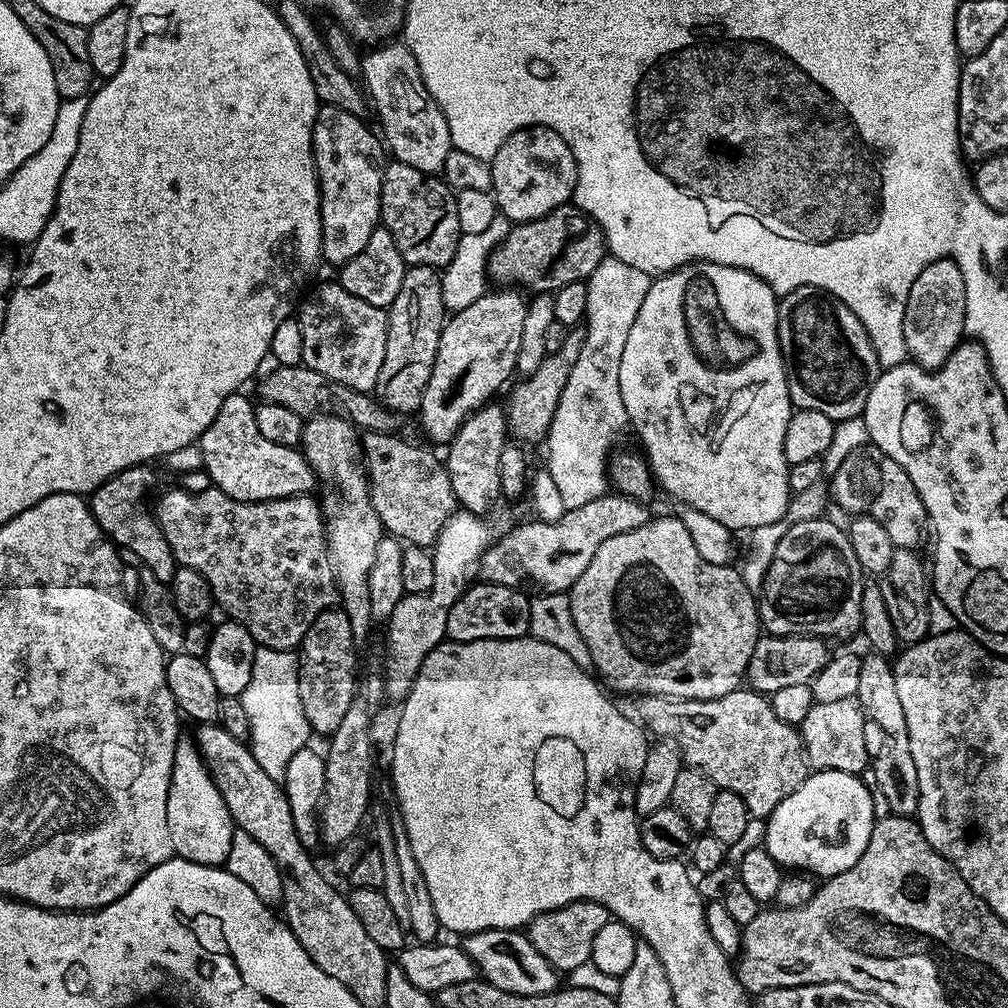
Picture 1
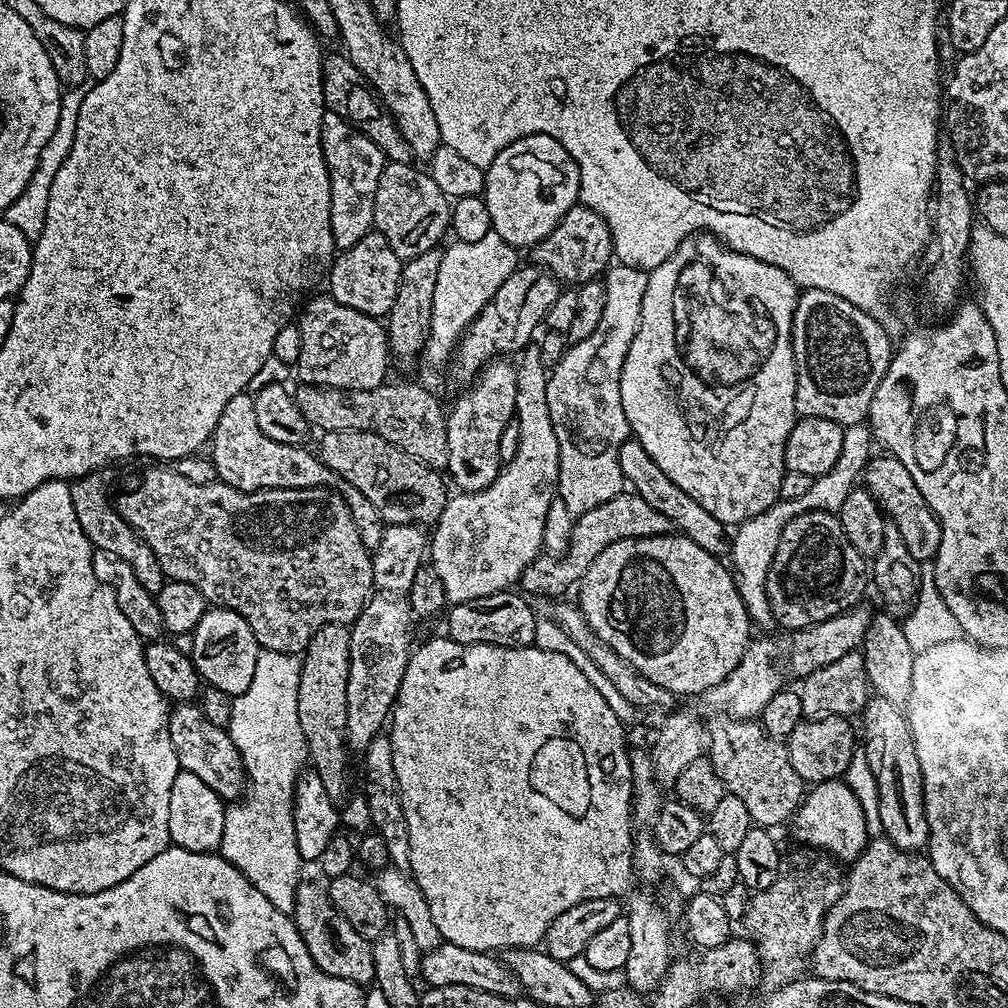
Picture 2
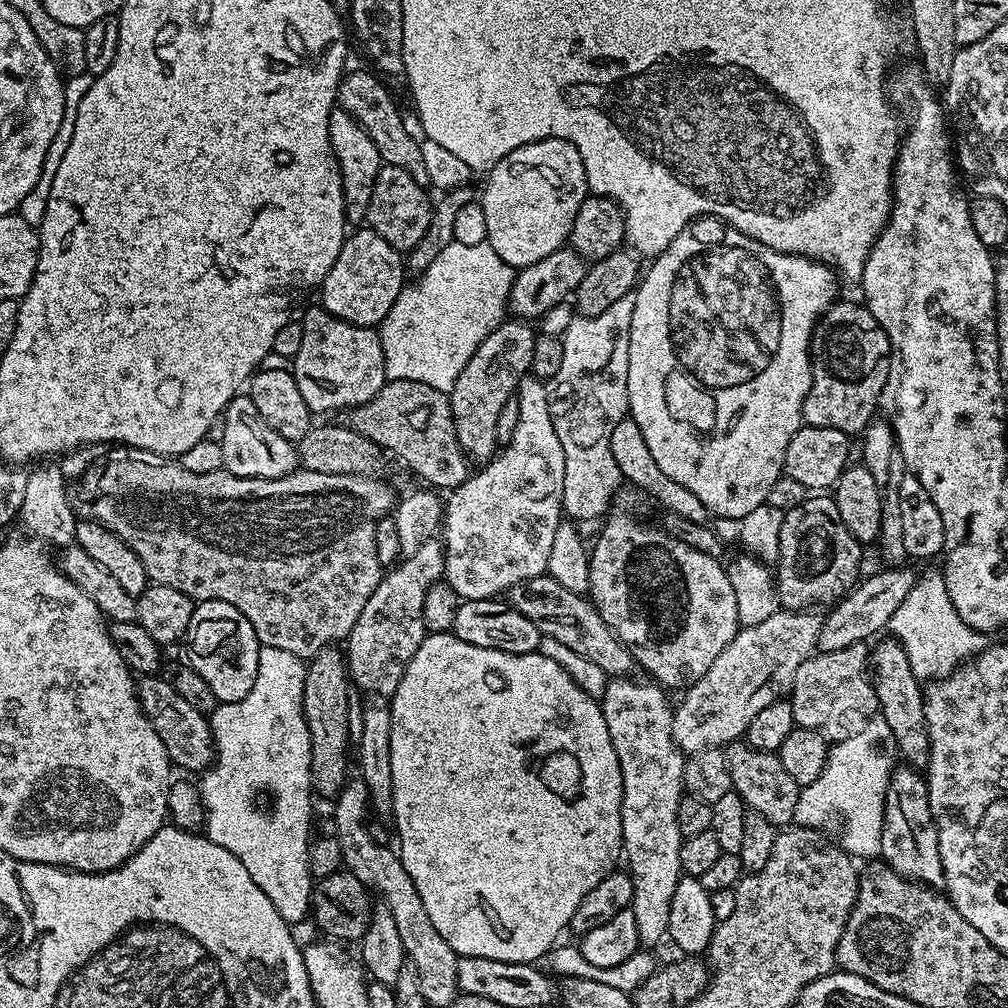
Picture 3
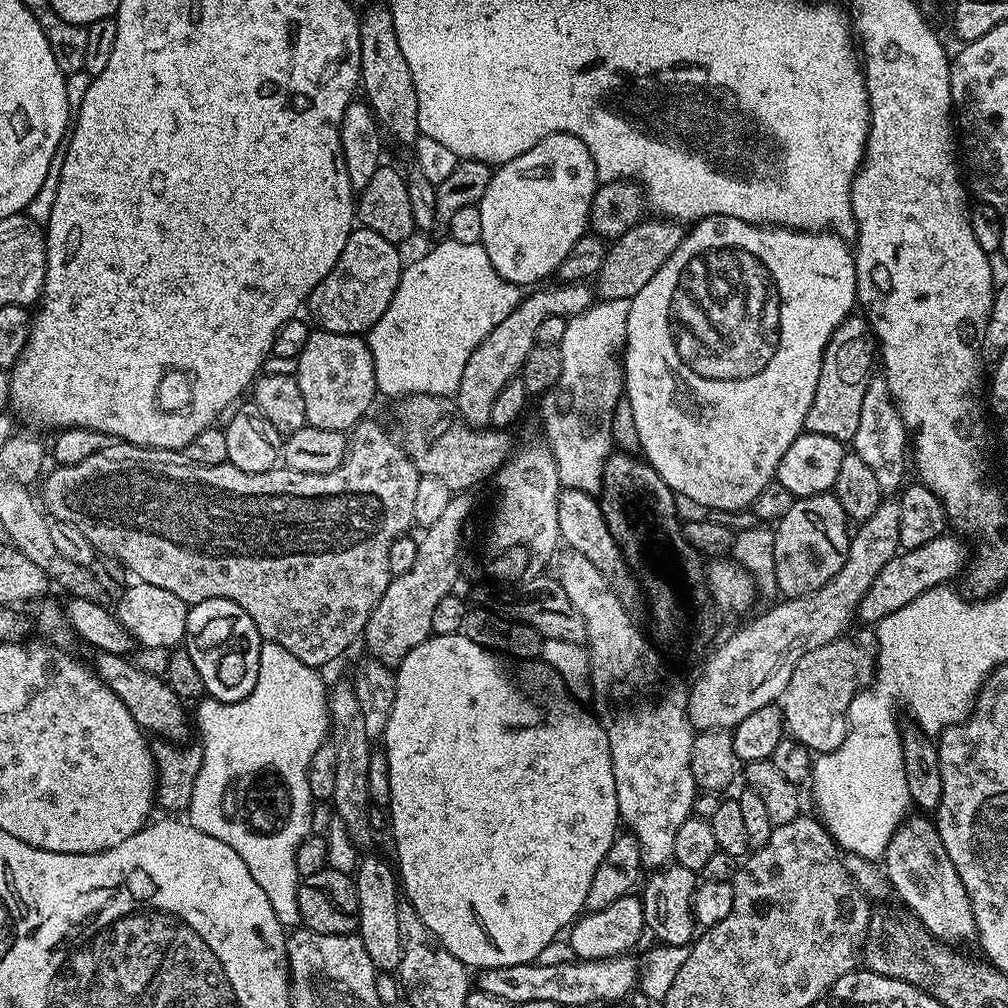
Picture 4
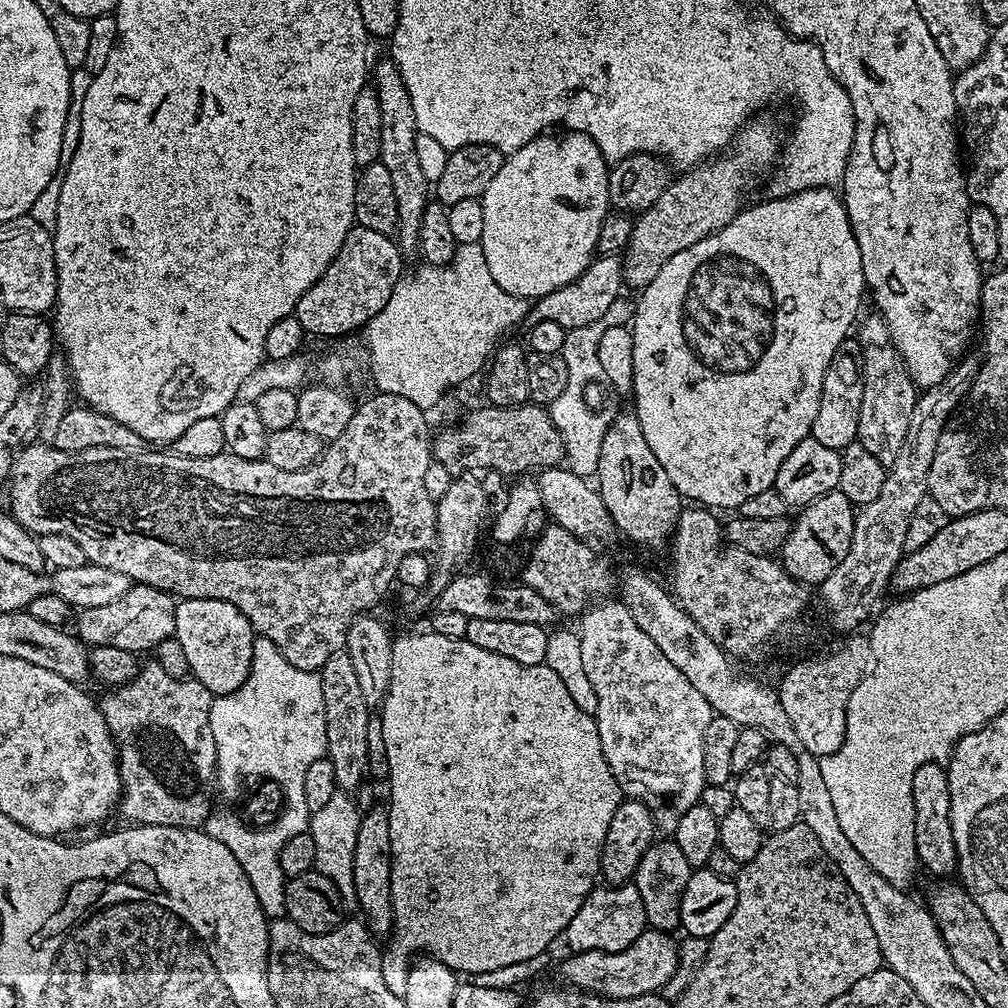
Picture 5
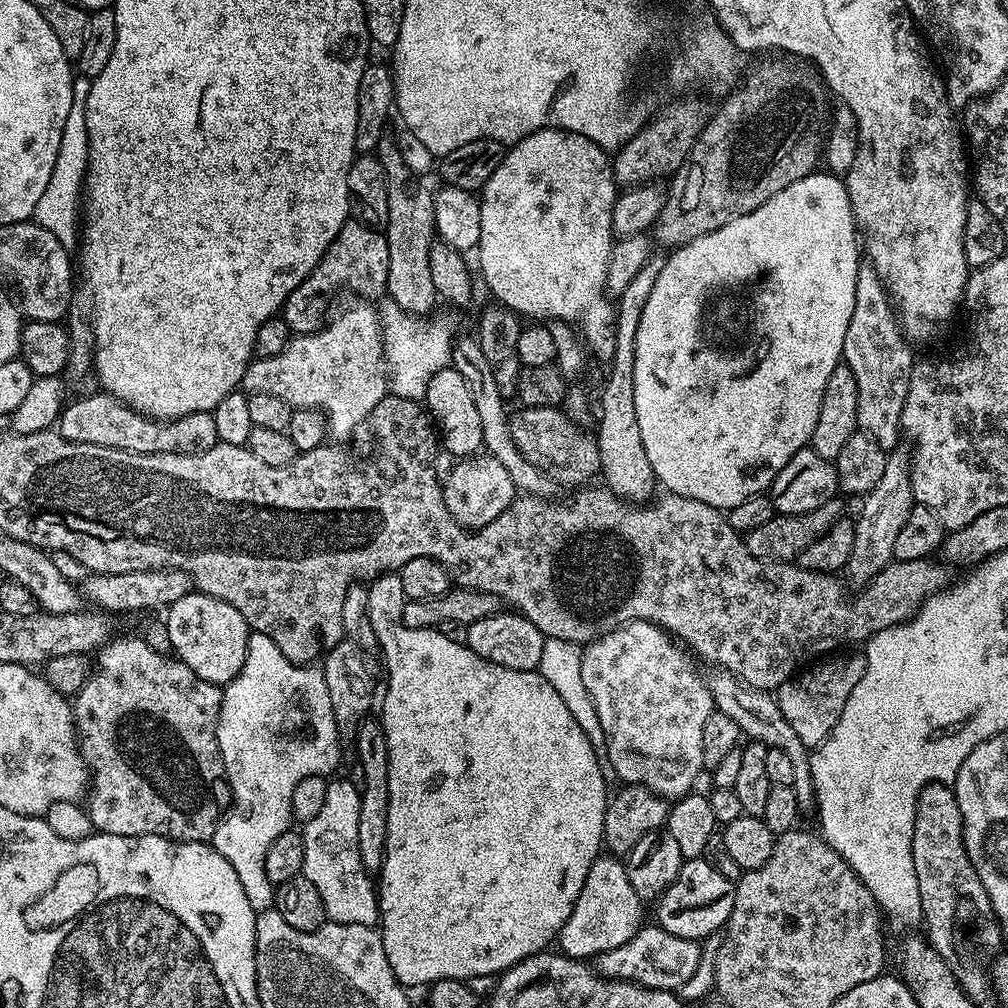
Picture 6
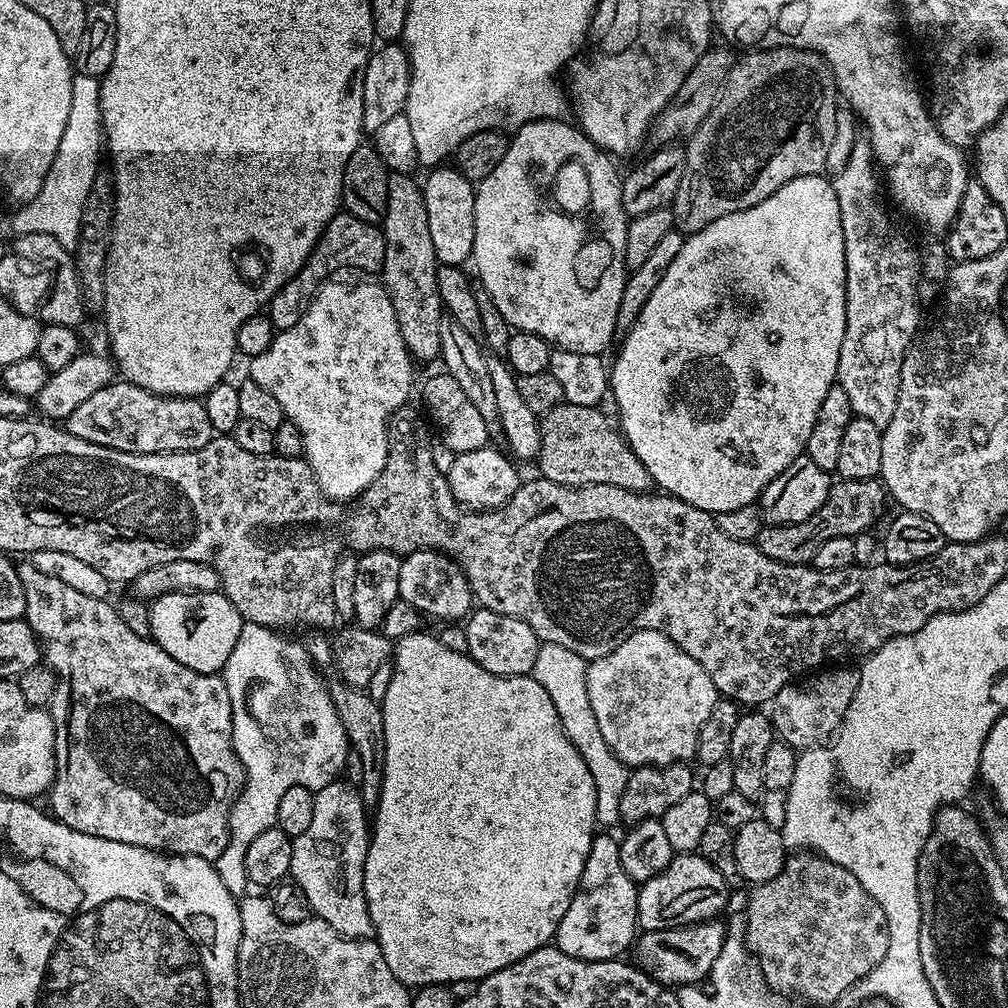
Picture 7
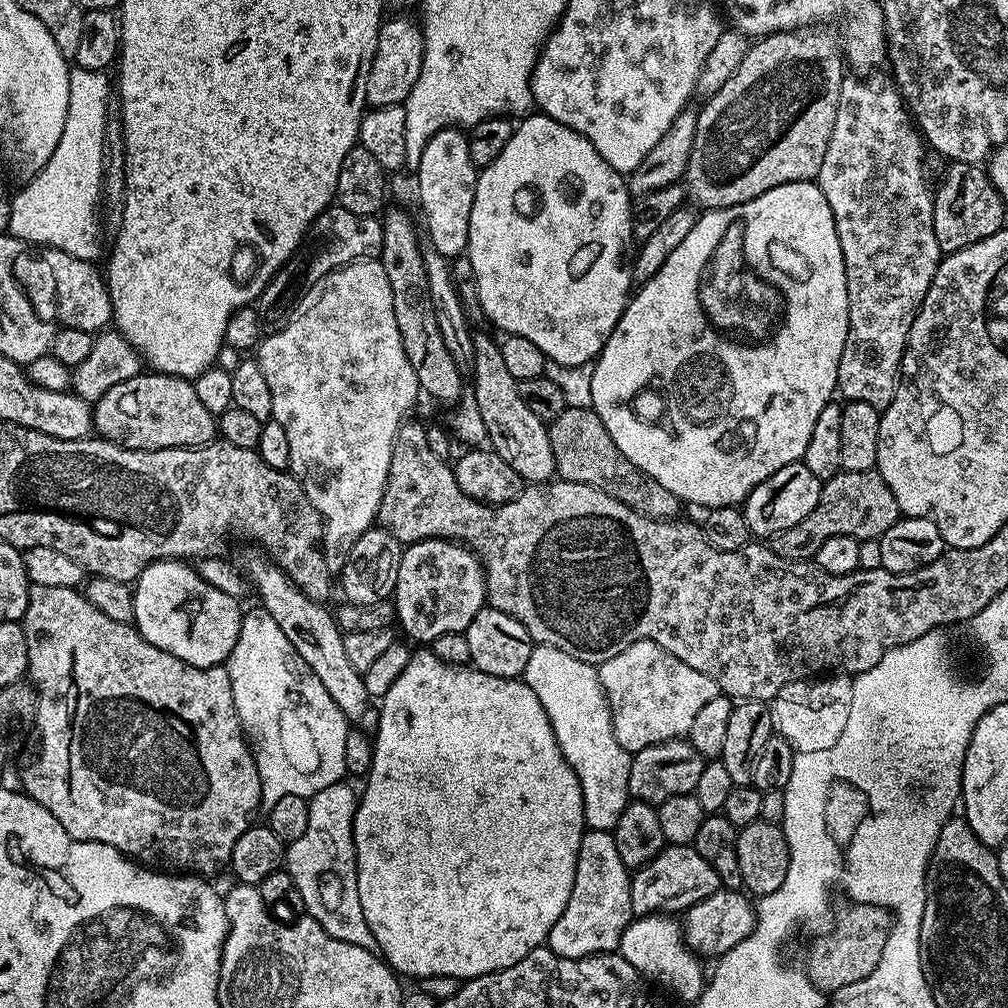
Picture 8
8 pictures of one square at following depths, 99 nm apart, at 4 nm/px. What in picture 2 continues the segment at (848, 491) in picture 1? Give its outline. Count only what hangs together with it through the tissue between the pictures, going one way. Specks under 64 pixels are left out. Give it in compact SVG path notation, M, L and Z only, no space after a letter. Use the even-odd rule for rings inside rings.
M887 454L873 455L864 467L862 484L868 489L868 493L880 503L885 517L891 523L896 524L898 530L902 530L902 538L906 538L906 550L910 550L910 554L914 554L914 558L918 561L935 561L938 546L942 542L940 523L930 510L926 498L922 498L922 490L918 490L918 482L910 478L910 470L902 466L900 459Z

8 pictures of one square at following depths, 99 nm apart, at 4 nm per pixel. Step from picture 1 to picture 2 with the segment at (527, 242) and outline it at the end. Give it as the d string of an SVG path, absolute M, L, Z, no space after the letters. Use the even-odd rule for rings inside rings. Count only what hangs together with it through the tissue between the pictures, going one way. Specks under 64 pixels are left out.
M577 206L564 215L562 222L558 222L554 231L546 234L546 238L542 238L534 245L530 255L532 255L530 256L531 263L547 268L557 280L565 285L582 285L588 280L597 279L613 263L610 226L604 221L602 214Z

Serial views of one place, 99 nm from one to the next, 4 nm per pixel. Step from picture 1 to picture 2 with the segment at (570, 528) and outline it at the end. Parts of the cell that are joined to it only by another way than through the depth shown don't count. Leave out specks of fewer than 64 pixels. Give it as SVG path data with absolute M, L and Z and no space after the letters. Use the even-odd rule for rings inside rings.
M633 490L619 492L614 498L610 498L610 502L602 502L602 506L594 506L594 510L586 510L586 514L575 517L570 546L566 554L537 556L534 562L530 562L530 566L526 566L526 570L520 576L519 587L529 597L560 596L567 588L575 589L579 585L586 570L590 570L590 562L594 562L594 558L598 558L598 554L606 550L606 546L626 538L666 536L673 531L673 528L671 520L661 511L654 510L637 492Z

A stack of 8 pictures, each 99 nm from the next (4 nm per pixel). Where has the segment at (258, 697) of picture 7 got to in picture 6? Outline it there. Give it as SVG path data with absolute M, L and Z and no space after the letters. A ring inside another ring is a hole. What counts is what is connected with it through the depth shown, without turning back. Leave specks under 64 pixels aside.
M252 632L248 637L248 645L246 646L246 660L242 662L239 674L229 684L223 685L216 737L218 738L220 757L224 763L224 775L228 781L228 787L232 789L232 805L220 817L210 843L212 847L218 850L218 854L222 854L222 858L226 858L226 862L230 862L230 866L234 868L234 874L238 874L238 882L242 882L242 890L246 890L246 898L250 898L252 909L258 914L267 912L273 907L276 899L276 888L270 882L270 878L266 878L266 850L270 848L270 842L274 842L274 838L278 838L278 834L287 832L293 827L290 798L294 794L294 786L298 786L298 782L302 782L311 776L331 777L333 775L331 772L340 764L342 741L340 732L336 729L334 710L330 706L330 692L326 690L326 678L323 671L316 666L291 664L286 658L286 654L282 654L282 650L278 650L278 646L274 646L274 642L270 638L266 638L266 634Z

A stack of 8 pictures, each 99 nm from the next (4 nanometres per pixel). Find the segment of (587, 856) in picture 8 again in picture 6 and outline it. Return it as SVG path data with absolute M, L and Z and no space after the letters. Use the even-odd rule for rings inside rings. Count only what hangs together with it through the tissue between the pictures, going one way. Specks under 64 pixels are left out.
M611 854L597 856L590 866L590 874L586 874L582 894L578 894L578 902L574 902L574 910L560 931L559 951L563 955L587 961L601 956L606 950L614 950L630 942L630 938L634 938L634 934L642 927L643 920L640 919L644 916L643 907L645 905L640 895L636 893L634 886L630 886L624 860Z

